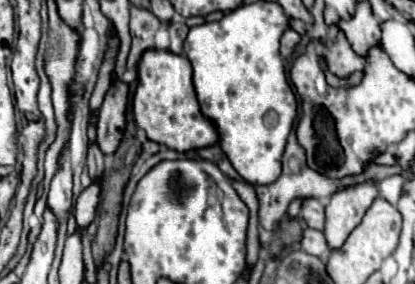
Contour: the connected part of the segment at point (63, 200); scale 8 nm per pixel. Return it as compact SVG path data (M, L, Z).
M70 144L62 148L60 154L60 168L52 178L48 206L54 210L56 218L60 220L64 212L72 210L72 168L70 168Z

